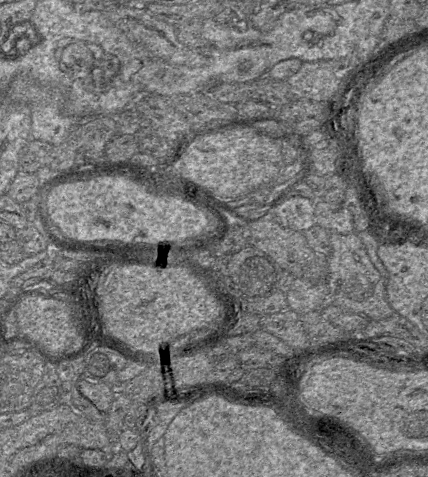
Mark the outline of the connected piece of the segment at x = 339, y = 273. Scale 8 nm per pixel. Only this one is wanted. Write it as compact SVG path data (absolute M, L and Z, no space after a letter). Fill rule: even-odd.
M329 233L327 285L329 302L350 312L366 316L369 320L382 320L395 314L388 303L386 287L367 254L357 233Z

